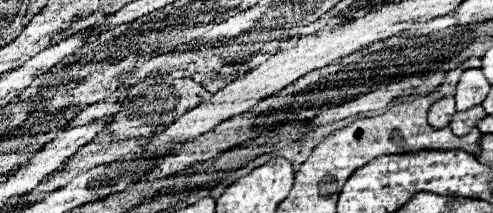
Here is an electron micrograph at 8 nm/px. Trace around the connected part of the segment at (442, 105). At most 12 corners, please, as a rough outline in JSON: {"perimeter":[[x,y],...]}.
{"perimeter":[[453,96],[431,104],[427,120],[433,128],[445,128],[455,114]]}

